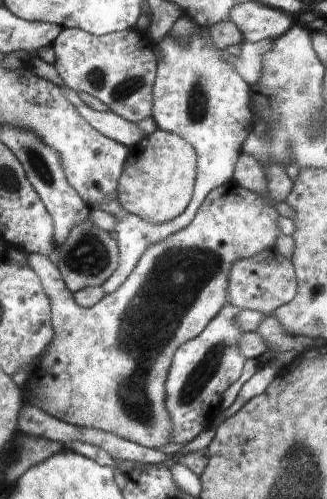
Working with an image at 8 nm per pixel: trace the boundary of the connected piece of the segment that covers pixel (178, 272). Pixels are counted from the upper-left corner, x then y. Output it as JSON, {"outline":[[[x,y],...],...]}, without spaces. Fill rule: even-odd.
{"outline":[[[280,162],[266,164],[264,173],[267,183],[265,196],[243,188],[236,178],[217,187],[205,199],[189,226],[149,245],[126,281],[91,308],[84,309],[77,304],[75,293],[67,287],[51,257],[27,254],[27,265],[40,276],[42,287],[52,301],[55,335],[41,363],[30,369],[30,379],[21,390],[24,405],[38,406],[67,424],[113,433],[147,448],[158,450],[172,442],[173,425],[165,406],[165,385],[174,352],[183,343],[200,335],[228,303],[234,263],[274,248],[282,235],[278,228],[280,210],[275,204],[285,203],[294,183]],[[32,392],[37,395],[34,400],[29,399]]]}

